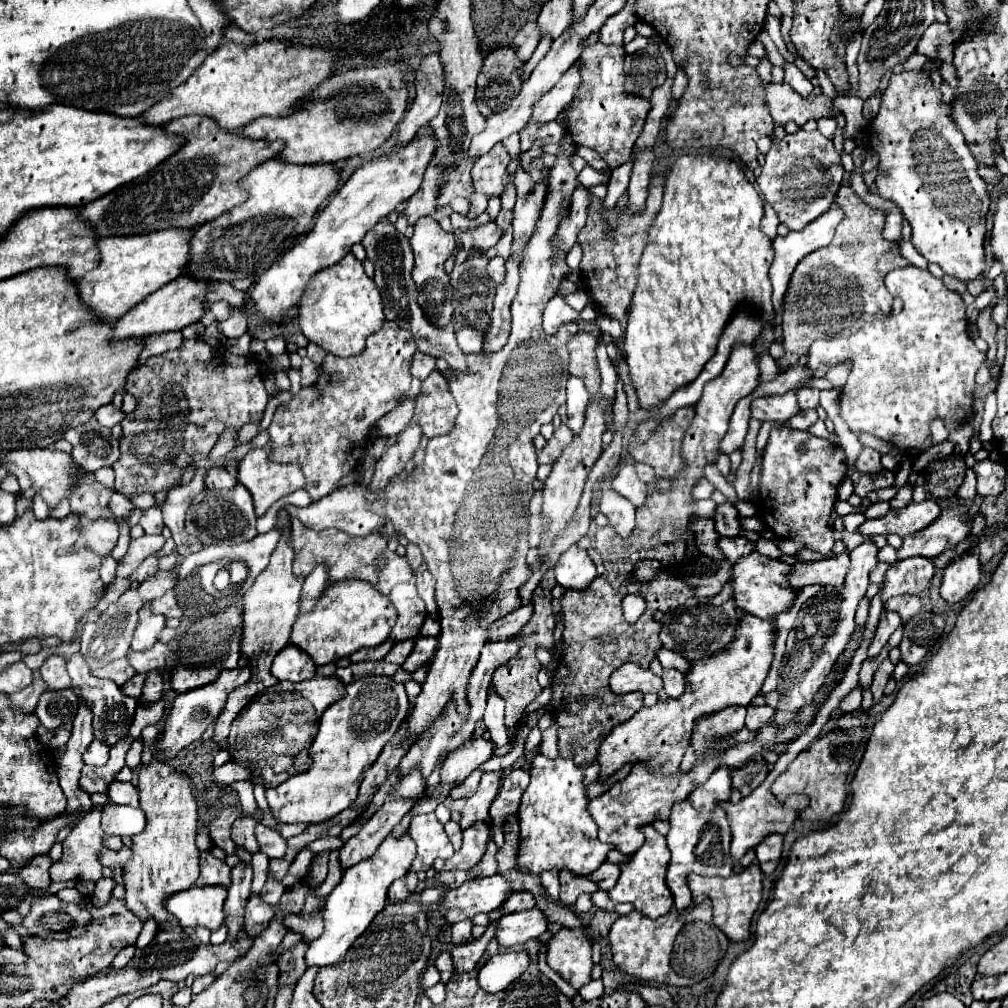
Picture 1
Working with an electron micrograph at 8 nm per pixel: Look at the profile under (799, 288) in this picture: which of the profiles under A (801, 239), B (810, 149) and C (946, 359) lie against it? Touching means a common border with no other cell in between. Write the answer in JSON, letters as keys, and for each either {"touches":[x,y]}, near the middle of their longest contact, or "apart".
{"A":{"touches":[811,253]},"B":{"touches":[836,192]},"C":{"touches":[846,332]}}

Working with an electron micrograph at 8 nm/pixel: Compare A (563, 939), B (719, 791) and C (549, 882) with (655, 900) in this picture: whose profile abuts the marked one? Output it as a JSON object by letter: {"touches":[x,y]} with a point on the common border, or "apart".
{"A":"apart","B":{"touches":[666,871]},"C":"apart"}

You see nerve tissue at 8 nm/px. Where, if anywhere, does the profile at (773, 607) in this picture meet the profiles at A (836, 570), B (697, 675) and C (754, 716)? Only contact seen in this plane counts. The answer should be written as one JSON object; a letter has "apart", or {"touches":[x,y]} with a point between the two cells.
{"A":{"touches":[788,582]},"B":{"touches":[757,616]},"C":"apart"}

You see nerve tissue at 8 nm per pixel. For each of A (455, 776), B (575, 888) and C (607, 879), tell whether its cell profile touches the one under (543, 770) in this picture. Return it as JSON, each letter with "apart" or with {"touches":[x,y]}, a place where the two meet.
{"A":"apart","B":{"touches":[573,872]},"C":{"touches":[596,868]}}

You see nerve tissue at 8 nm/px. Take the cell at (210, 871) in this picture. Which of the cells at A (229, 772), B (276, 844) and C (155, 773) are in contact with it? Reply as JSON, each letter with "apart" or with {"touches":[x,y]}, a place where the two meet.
{"A":"apart","B":"apart","C":{"touches":[199,867]}}

